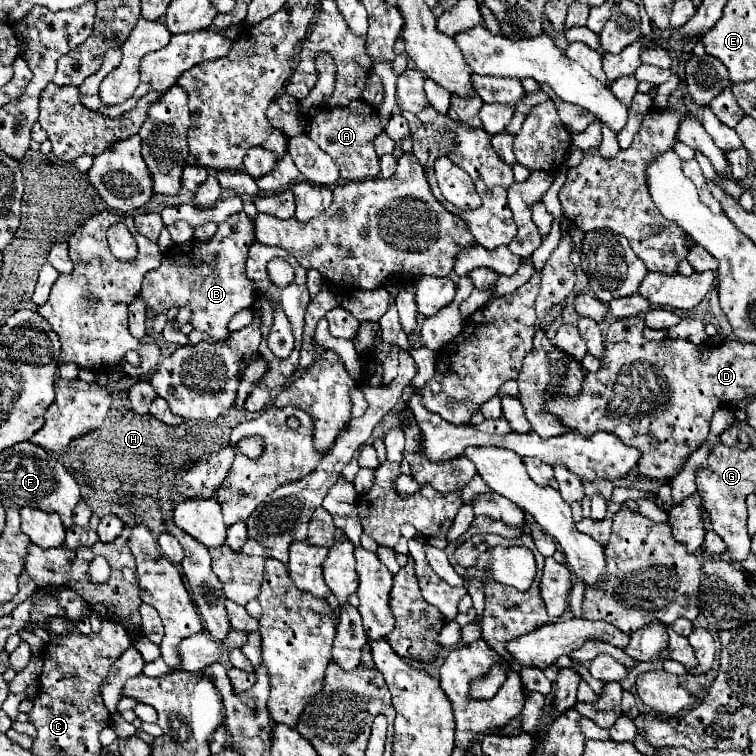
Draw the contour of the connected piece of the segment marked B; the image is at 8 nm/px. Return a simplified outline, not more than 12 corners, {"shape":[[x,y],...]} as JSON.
{"shape":[[241,211],[211,241],[173,245],[143,279],[153,319],[227,339],[255,301],[245,275],[253,221]]}

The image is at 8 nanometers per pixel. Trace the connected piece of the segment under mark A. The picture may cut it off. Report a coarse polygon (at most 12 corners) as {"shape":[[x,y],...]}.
{"shape":[[363,99],[321,109],[307,135],[345,181],[379,175],[379,115]]}

